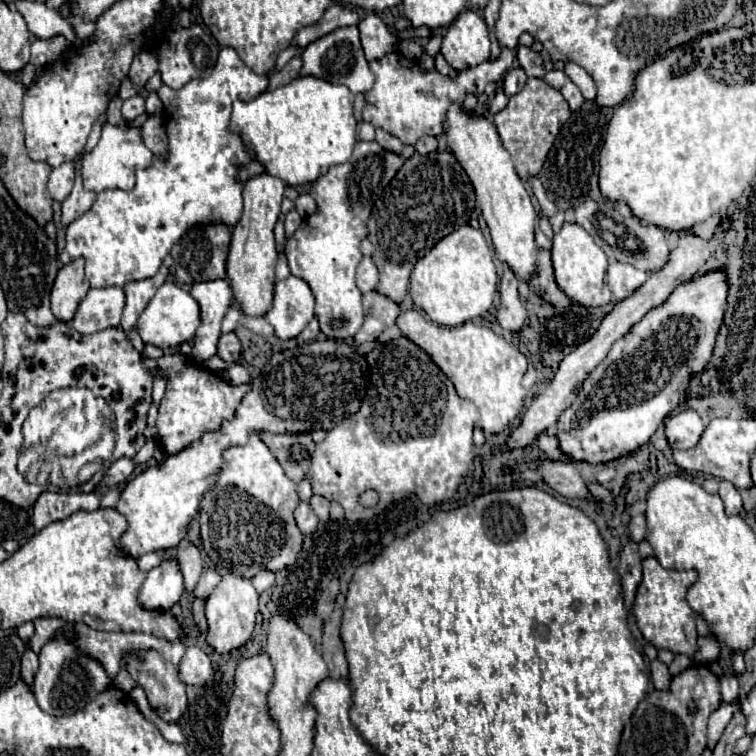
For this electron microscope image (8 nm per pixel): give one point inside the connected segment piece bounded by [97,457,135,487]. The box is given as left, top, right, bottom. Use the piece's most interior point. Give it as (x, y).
(121, 470)

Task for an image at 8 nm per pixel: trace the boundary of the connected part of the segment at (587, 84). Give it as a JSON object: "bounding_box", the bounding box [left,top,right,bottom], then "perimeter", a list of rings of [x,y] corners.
{"bounding_box":[565,63,595,101],"perimeter":[[[565,63],[565,73],[581,89],[585,99],[589,99],[589,101],[595,99],[595,83],[593,83],[591,75],[583,67],[579,67],[577,63]]]}

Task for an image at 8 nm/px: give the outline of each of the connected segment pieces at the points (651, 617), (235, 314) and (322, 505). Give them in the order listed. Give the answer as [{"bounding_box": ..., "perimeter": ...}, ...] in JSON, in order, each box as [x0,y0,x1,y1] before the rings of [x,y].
[{"bounding_box":[633,557,697,657],"perimeter":[[[647,557],[643,561],[643,579],[637,587],[633,615],[645,641],[653,643],[657,649],[669,649],[673,653],[681,653],[689,657],[697,653],[695,613],[685,601],[685,595],[695,581],[697,581],[697,571],[693,569],[691,571],[663,569],[655,557]]]},{"bounding_box":[221,307,241,333],"perimeter":[[[231,307],[231,311],[225,315],[225,319],[223,319],[223,327],[221,327],[221,331],[223,333],[231,333],[231,331],[235,331],[235,327],[237,327],[237,323],[239,323],[239,317],[241,317],[241,313],[239,313],[239,307]]]},{"bounding_box":[309,495,331,523],"perimeter":[[[313,495],[309,503],[311,503],[315,515],[319,517],[319,521],[325,523],[325,521],[329,519],[329,505],[331,505],[331,503],[329,503],[325,497],[321,497],[321,495]]]}]

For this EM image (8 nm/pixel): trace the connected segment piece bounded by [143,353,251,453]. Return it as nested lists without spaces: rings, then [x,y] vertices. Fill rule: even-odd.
[[[181,353],[169,357],[163,355],[161,359],[143,357],[143,367],[147,371],[159,369],[167,373],[167,389],[159,405],[159,417],[155,425],[157,441],[167,453],[179,453],[191,441],[197,441],[205,431],[219,429],[221,421],[233,417],[243,395],[251,389],[249,385],[239,385],[239,387],[229,385],[221,375],[209,369],[199,369],[199,365],[193,359],[187,359]]]

